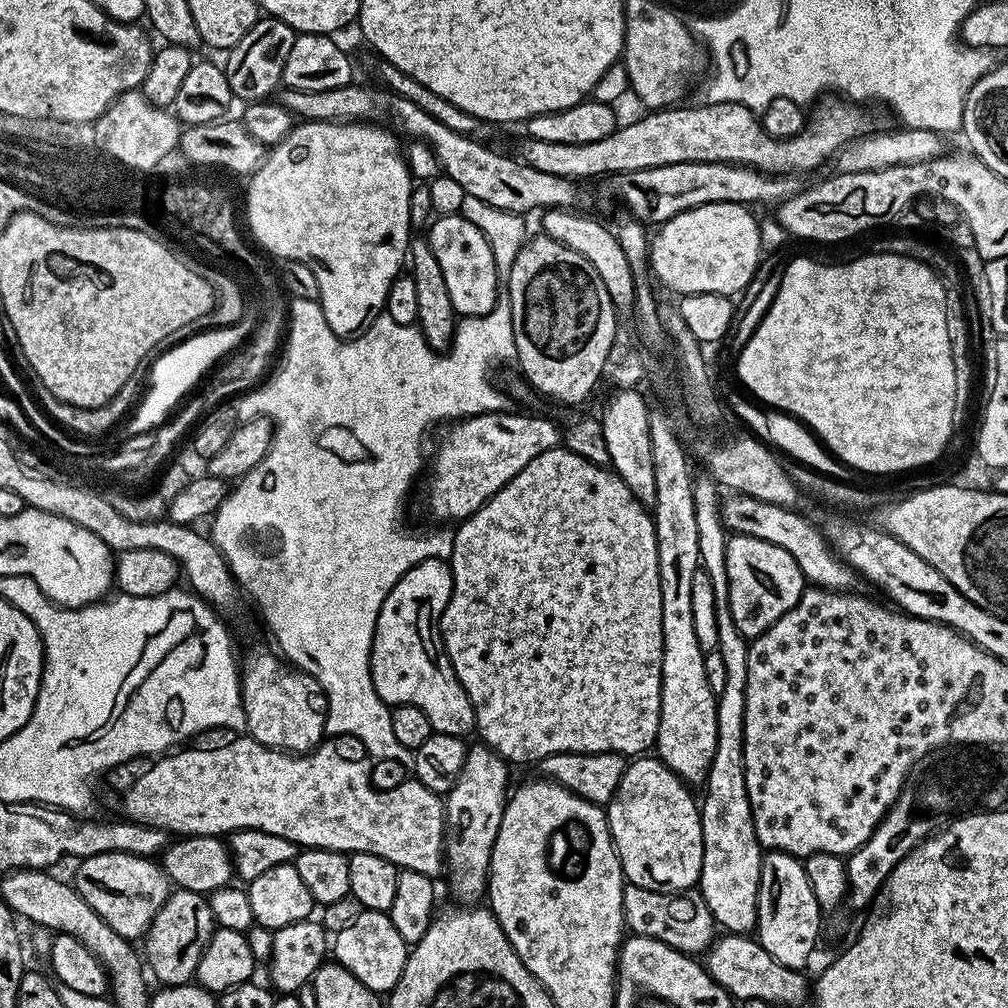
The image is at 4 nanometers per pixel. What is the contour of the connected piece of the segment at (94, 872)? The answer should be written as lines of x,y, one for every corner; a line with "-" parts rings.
103,852
83,857
79,861
74,887
102,914
102,918
122,938
136,942
147,933
158,910
168,901
170,895
169,876
155,859
135,856
125,852

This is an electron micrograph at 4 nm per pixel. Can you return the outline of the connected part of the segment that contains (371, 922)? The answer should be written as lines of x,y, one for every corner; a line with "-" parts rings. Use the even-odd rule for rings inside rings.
361,910
352,925
346,926
346,930
335,933
334,936
335,963
350,970
358,982
377,994
391,993
393,986
400,981
409,951
409,945
404,943
402,934
394,930
394,922
387,912

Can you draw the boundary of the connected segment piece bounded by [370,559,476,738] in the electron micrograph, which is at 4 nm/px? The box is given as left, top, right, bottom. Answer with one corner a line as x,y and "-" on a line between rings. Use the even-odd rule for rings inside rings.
424,560
421,564
415,564
406,575
394,586
394,590
390,590
390,594
386,598
386,602
382,602
382,610
378,614
378,622
376,623
376,633
372,639
372,657
370,658
370,670
372,671
372,681
374,682
374,690
378,690
378,698
382,698
385,704
395,706
398,704
413,704
418,706
418,710
422,710
422,714
426,714
426,718
430,718
430,726
433,732
441,732
442,734
450,734
451,736
467,737
468,731
476,728
476,715
474,714
474,706
470,702
470,698
466,694
466,690
462,686
462,682
458,682
458,678
452,669
450,658
444,652
444,641
440,639
440,619
446,610
446,606
450,602
450,594
452,593
452,569
445,561
442,560

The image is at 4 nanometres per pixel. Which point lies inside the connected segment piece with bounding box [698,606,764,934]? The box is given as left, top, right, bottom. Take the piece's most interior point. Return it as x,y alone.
732,857

